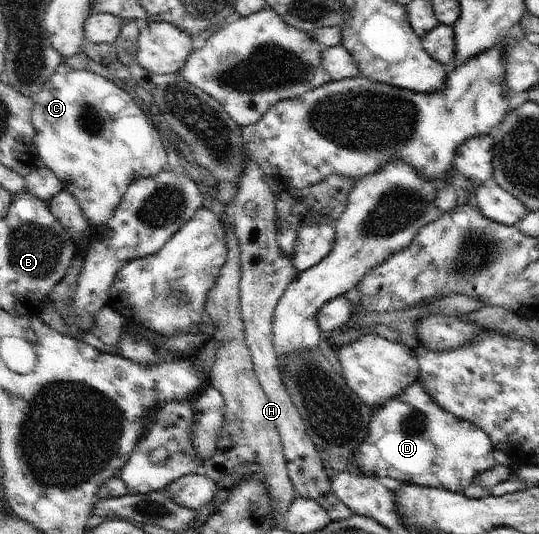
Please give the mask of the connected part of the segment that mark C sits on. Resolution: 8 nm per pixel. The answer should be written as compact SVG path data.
M86 70L67 74L56 72L43 83L43 89L34 97L32 123L35 127L37 155L59 180L63 188L77 199L85 219L92 227L107 223L113 211L119 206L125 191L139 177L155 177L168 168L168 155L159 131L150 117L139 110L133 99L107 79Z

